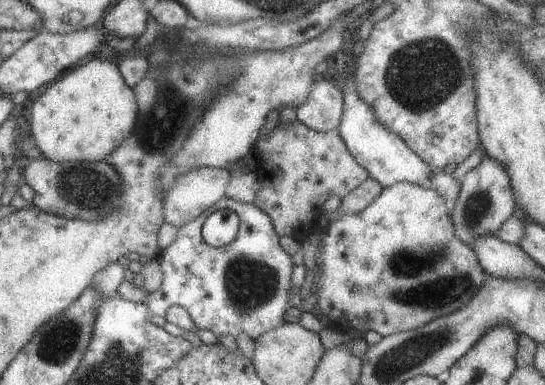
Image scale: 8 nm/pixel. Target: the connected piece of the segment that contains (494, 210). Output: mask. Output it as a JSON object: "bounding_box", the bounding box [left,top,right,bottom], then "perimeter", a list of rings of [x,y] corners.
{"bounding_box":[449,156,517,245],"perimeter":[[[482,156],[479,164],[459,178],[459,192],[454,203],[449,204],[449,216],[454,235],[469,245],[473,239],[483,235],[493,235],[503,221],[517,210],[509,177],[502,165],[492,158]]]}

